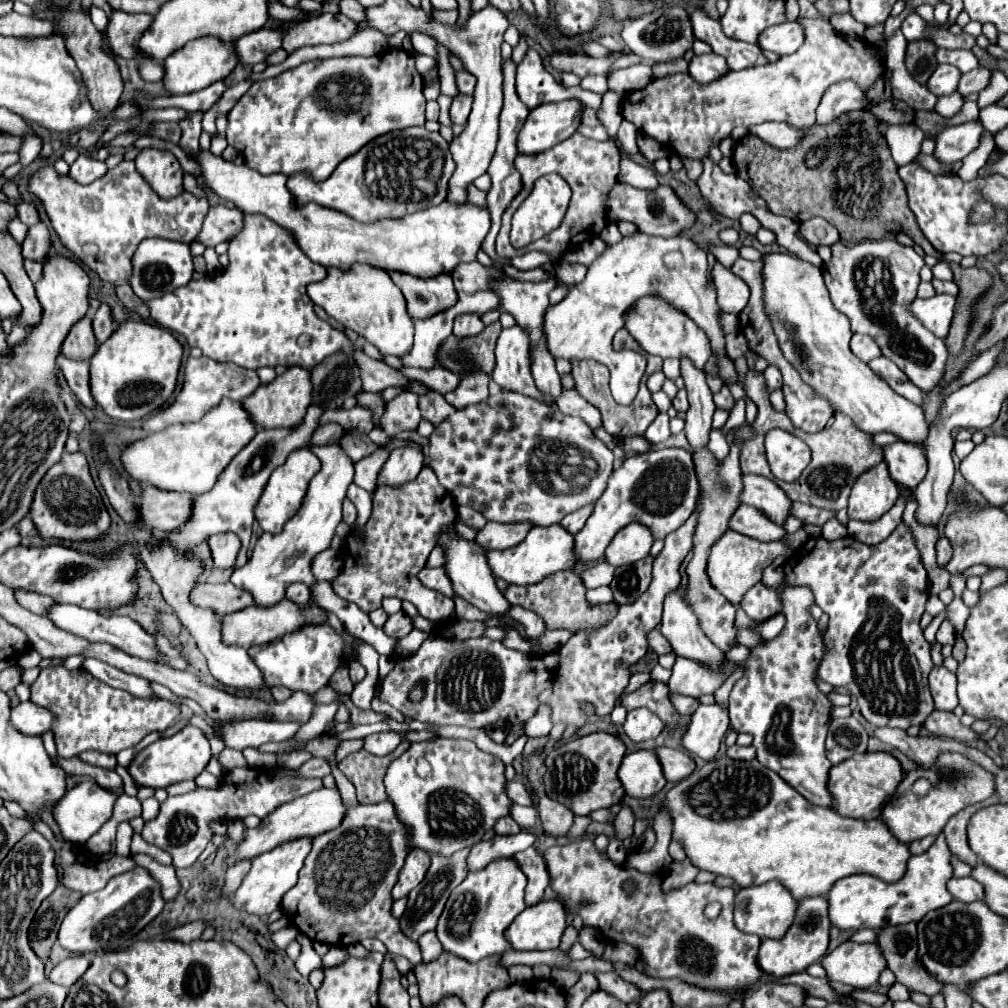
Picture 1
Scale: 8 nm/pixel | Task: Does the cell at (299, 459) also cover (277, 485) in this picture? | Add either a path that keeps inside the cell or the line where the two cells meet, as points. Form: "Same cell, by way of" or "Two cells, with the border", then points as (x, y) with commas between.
Same cell, by way of (292, 476)

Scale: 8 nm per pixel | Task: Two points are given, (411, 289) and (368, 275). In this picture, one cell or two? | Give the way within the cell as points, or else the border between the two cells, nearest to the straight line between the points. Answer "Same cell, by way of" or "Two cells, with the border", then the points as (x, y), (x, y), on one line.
Two cells, with the border (385, 269), (390, 278), (392, 278), (392, 282), (400, 288), (401, 293), (404, 295), (406, 310), (411, 318)

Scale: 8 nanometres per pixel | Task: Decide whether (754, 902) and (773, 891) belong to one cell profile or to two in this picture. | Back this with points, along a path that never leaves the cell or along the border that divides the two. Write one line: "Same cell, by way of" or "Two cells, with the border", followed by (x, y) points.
Same cell, by way of (763, 899)

